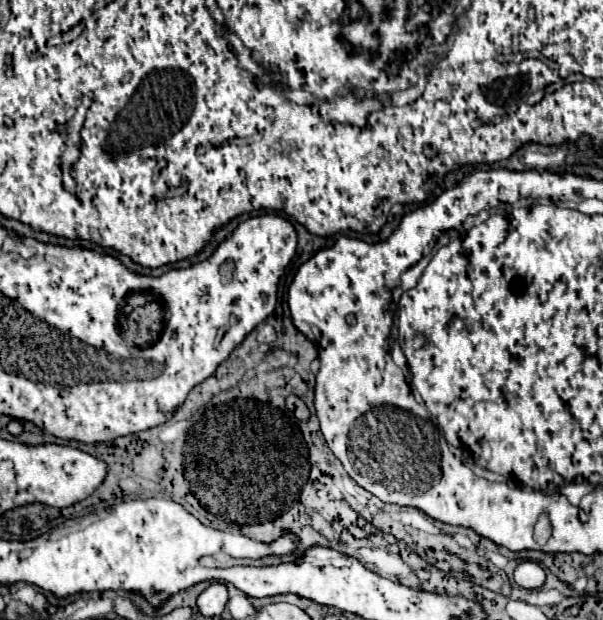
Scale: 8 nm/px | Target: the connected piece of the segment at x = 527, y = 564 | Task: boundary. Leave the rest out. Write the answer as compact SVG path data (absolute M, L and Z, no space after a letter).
M523 561L515 569L515 583L523 589L539 589L545 583L545 571L535 561Z

